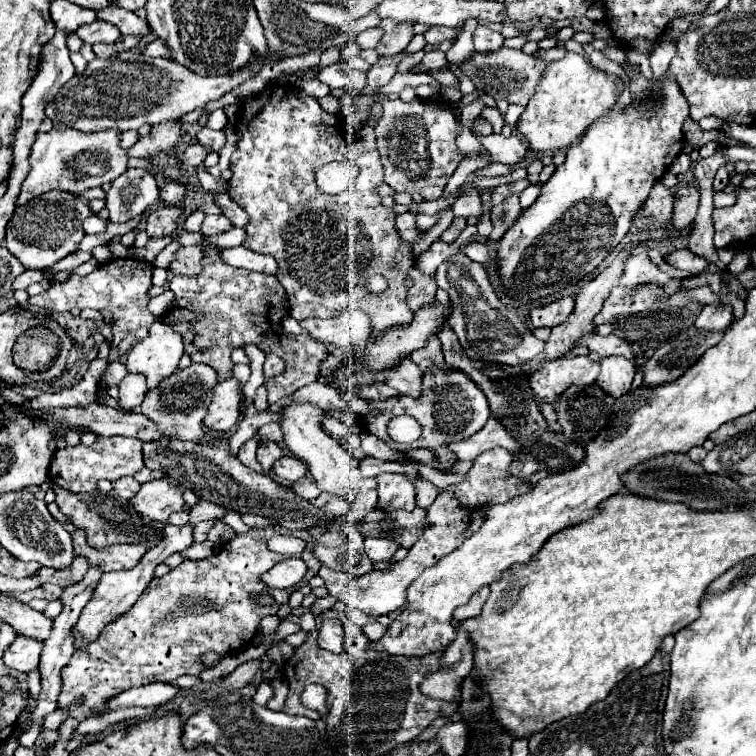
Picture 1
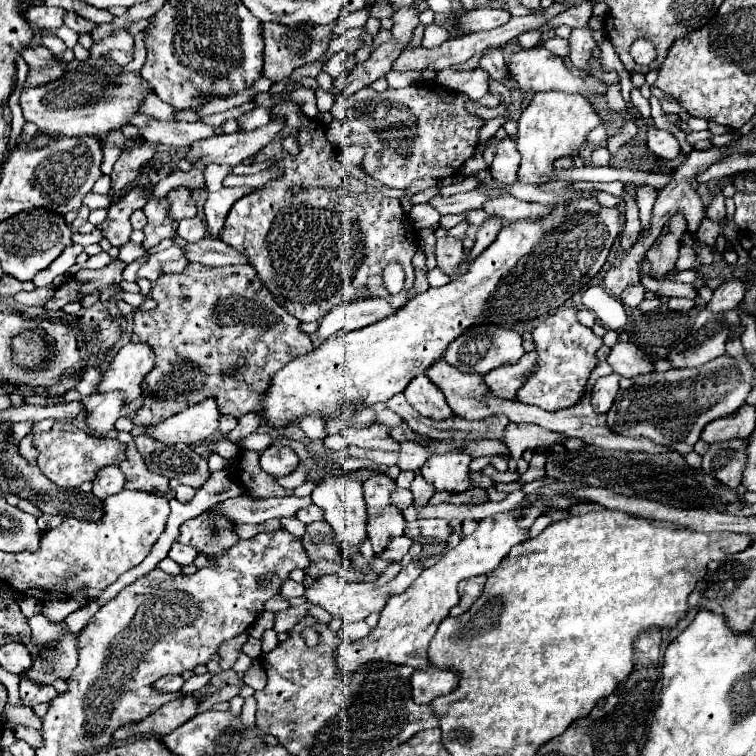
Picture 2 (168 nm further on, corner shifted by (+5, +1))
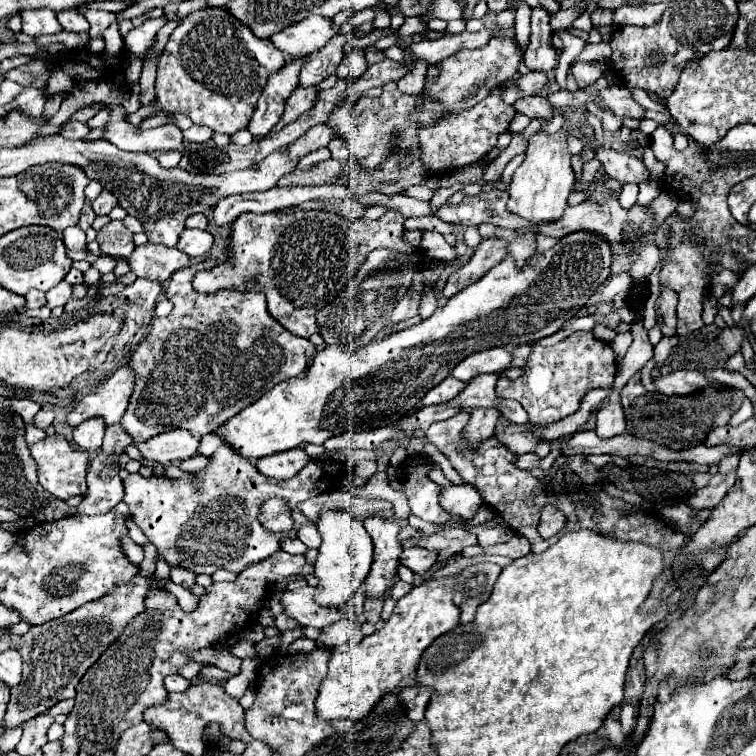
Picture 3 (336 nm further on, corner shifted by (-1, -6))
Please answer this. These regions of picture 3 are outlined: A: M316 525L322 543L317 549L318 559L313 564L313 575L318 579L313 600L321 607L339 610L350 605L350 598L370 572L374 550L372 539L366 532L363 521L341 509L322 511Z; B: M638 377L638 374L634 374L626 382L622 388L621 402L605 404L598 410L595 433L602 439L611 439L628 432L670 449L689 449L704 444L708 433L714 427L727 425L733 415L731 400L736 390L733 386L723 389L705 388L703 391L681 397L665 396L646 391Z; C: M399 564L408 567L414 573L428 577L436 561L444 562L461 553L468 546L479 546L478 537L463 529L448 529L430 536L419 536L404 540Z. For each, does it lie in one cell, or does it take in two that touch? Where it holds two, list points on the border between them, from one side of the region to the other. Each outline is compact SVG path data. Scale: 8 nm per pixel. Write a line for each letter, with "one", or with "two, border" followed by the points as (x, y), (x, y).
A: one
B: two, border (621, 402), (624, 417), (626, 431)
C: two, border (403, 548), (412, 545), (429, 547), (437, 552), (438, 559)

